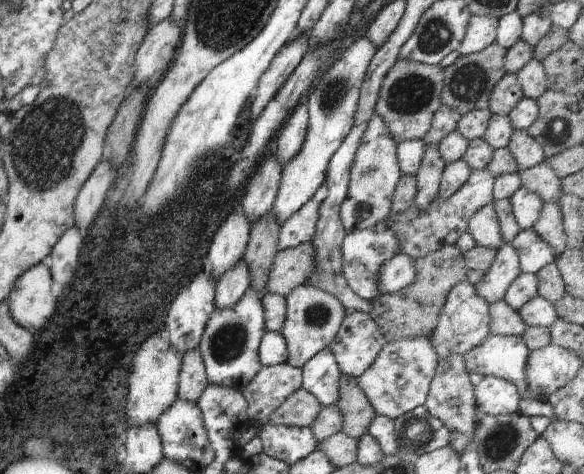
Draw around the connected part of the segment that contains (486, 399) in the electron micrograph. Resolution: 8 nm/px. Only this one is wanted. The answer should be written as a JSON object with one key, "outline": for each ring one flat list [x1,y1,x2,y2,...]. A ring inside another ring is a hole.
{"outline":[[483,376,475,379,476,407,491,416,519,411,520,395,513,383,500,377]]}

